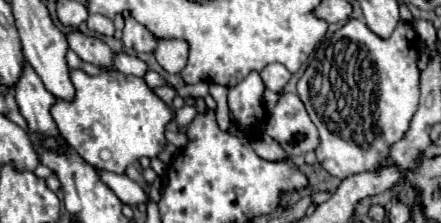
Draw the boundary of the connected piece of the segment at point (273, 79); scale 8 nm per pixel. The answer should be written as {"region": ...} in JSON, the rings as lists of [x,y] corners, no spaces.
{"region":[[[268,64],[262,72],[260,72],[260,76],[262,76],[262,82],[264,82],[264,86],[268,88],[268,90],[272,90],[272,92],[280,92],[282,90],[282,86],[290,80],[290,72],[282,66],[282,64]]]}

